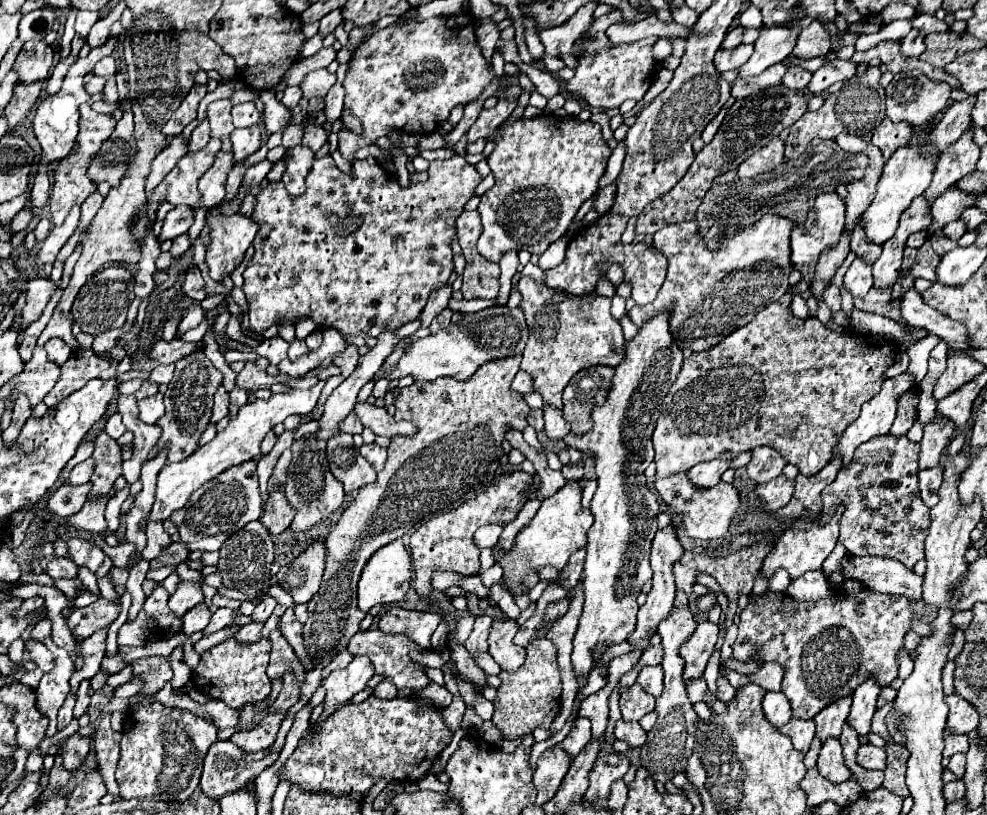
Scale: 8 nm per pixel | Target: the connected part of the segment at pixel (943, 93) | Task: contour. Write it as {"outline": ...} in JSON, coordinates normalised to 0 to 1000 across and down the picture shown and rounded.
{"outline":[[[923,87],[923,90],[909,90],[905,94],[905,99],[899,104],[899,144],[907,151],[911,148],[919,148],[921,153],[937,153],[941,151],[949,139],[953,139],[964,119],[964,104],[959,102],[947,102],[943,97],[939,97],[935,90],[931,87]]]}

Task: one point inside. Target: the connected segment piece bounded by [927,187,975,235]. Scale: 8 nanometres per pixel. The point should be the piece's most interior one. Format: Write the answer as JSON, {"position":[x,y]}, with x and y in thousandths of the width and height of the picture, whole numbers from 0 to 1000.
{"position":[960,254]}

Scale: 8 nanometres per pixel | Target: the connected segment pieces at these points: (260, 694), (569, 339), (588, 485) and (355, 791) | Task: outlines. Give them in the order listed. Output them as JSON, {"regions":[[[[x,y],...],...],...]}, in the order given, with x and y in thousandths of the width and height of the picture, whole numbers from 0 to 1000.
{"regions":[[[[262,784],[252,794],[240,791],[240,787],[226,787],[204,804],[200,821],[196,821],[196,838],[202,848],[228,860],[234,870],[242,870],[246,863],[260,863],[275,850],[275,836],[268,826],[273,799],[273,784]]],[[[528,340],[526,342],[526,360],[530,364],[528,369],[528,379],[534,387],[534,399],[536,399],[536,418],[532,423],[530,431],[530,440],[528,440],[528,453],[534,455],[540,465],[540,475],[542,480],[550,487],[552,497],[564,499],[568,502],[568,482],[574,475],[574,470],[579,467],[579,463],[599,448],[619,448],[625,450],[627,445],[631,445],[631,436],[633,436],[633,416],[631,416],[631,406],[627,394],[623,394],[619,389],[619,367],[615,364],[607,364],[603,360],[599,362],[574,362],[572,357],[562,357],[562,355],[554,355],[554,352],[546,352],[538,340]]],[[[591,585],[591,588],[587,588],[585,593],[589,593],[589,602],[591,602],[591,622],[597,625],[597,622],[599,622],[601,605],[603,605],[603,600],[605,600],[605,590],[603,590],[603,588]]],[[[374,853],[368,863],[362,863],[362,865],[348,865],[345,870],[341,870],[337,877],[333,877],[327,887],[325,887],[325,894],[323,894],[323,904],[319,904],[317,909],[313,912],[303,912],[303,917],[299,919],[299,924],[291,931],[291,936],[285,941],[283,951],[293,956],[295,961],[301,961],[307,971],[335,971],[337,975],[356,975],[358,980],[368,980],[372,968],[384,956],[384,953],[390,953],[392,958],[398,958],[398,956],[404,956],[404,958],[425,958],[429,956],[433,948],[435,948],[435,941],[439,939],[439,934],[445,929],[445,924],[455,914],[457,909],[457,899],[453,897],[453,892],[449,890],[449,882],[447,882],[447,872],[443,867],[431,867],[431,865],[425,865],[420,858],[416,855],[400,855],[400,858],[384,858],[380,853]]]]}

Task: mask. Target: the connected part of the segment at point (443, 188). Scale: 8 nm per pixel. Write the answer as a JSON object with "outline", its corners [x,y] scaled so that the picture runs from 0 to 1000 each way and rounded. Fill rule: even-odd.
{"outline":[[[331,190],[331,193],[321,195],[317,200],[317,205],[315,205],[315,210],[311,215],[311,234],[307,239],[295,242],[285,222],[283,225],[273,225],[268,232],[264,232],[264,237],[260,239],[258,259],[254,264],[258,269],[258,274],[262,276],[262,283],[258,288],[258,296],[256,296],[258,313],[256,313],[256,318],[252,320],[252,325],[250,325],[248,335],[246,335],[246,340],[248,340],[246,357],[248,357],[250,369],[252,369],[254,404],[258,409],[266,409],[275,399],[287,399],[287,396],[299,399],[305,391],[317,391],[321,401],[325,401],[325,404],[333,404],[333,401],[341,404],[345,409],[345,413],[352,416],[352,413],[364,413],[364,411],[366,413],[372,413],[372,411],[382,413],[388,406],[400,406],[406,399],[410,399],[414,394],[420,394],[425,389],[425,382],[429,382],[435,362],[441,357],[441,352],[445,355],[445,352],[453,350],[453,342],[461,333],[459,310],[457,310],[457,296],[459,296],[459,291],[463,286],[461,269],[469,259],[469,252],[481,239],[481,232],[489,220],[483,212],[483,207],[477,200],[473,200],[473,195],[469,190],[461,190],[461,193],[453,195],[453,198],[437,198],[434,216],[435,218],[431,225],[420,225],[420,227],[414,227],[410,232],[378,193],[372,193],[368,198],[360,198],[358,200],[358,215],[350,215],[350,212],[345,212],[341,207],[339,198]]]}

